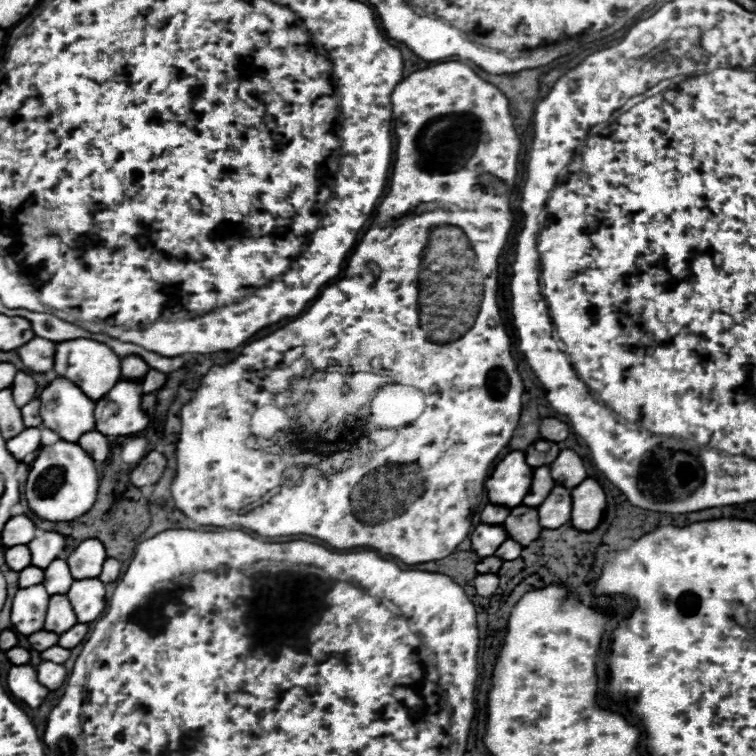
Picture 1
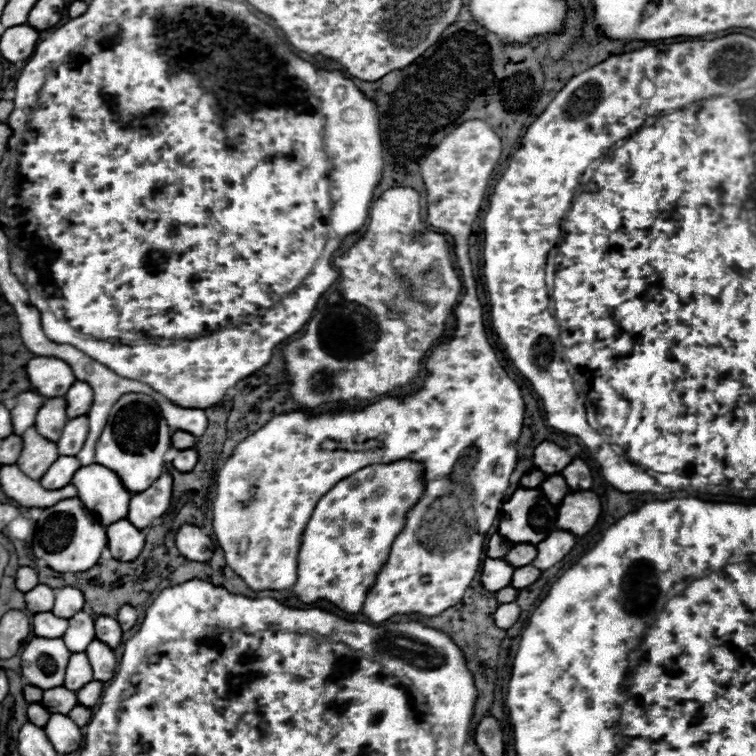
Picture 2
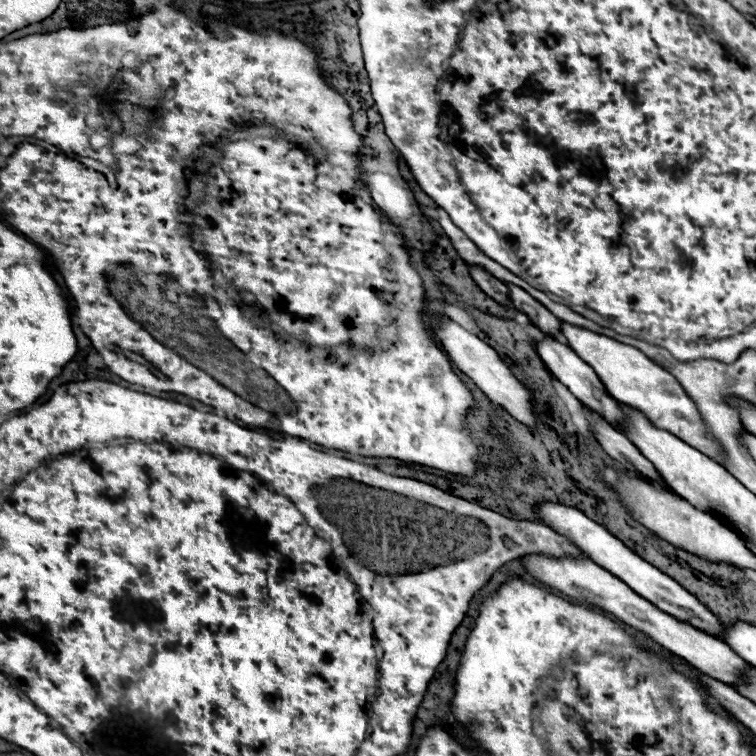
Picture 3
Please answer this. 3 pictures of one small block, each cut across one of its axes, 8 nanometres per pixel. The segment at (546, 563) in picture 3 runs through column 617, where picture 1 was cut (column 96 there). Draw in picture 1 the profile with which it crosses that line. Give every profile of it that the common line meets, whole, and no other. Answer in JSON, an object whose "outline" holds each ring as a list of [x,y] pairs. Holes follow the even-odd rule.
{"outline":[[[100,578],[74,580],[66,594],[72,600],[72,608],[78,616],[78,622],[96,620],[106,606],[106,588]]]}

